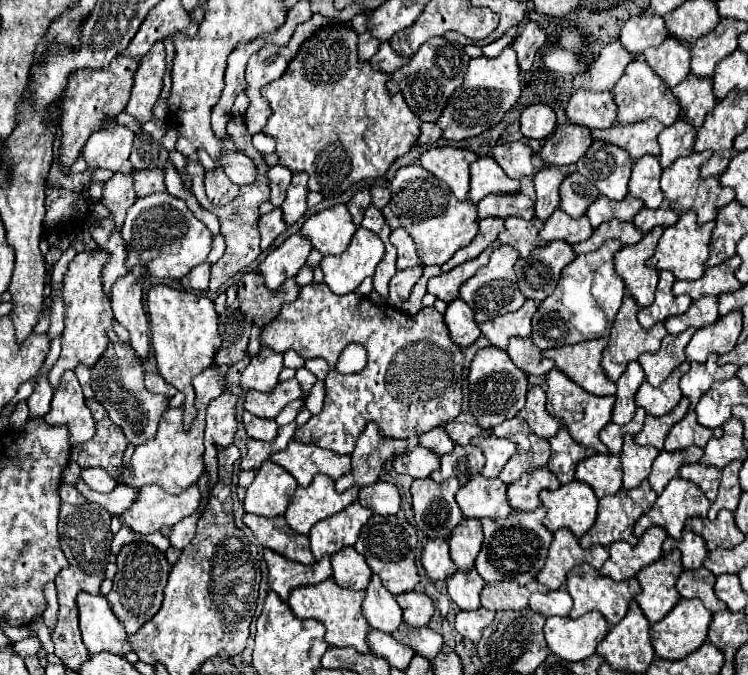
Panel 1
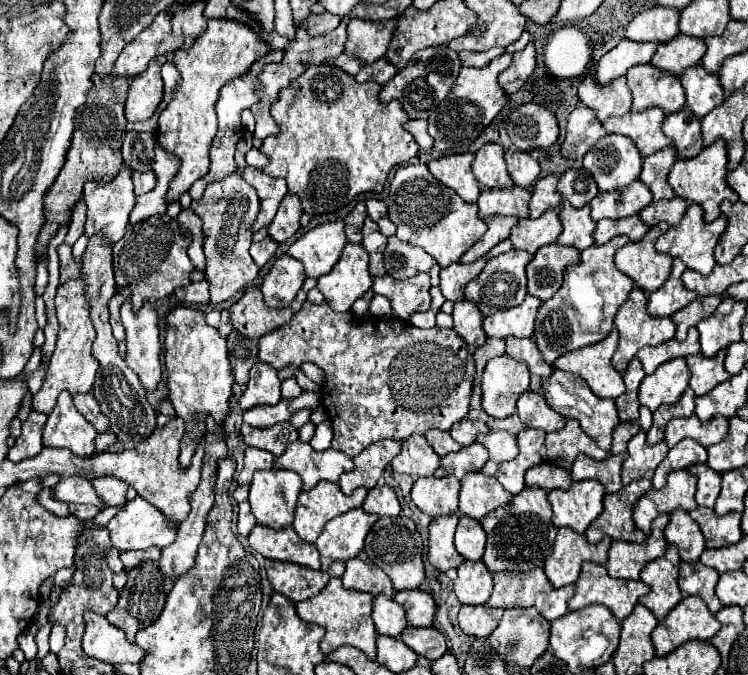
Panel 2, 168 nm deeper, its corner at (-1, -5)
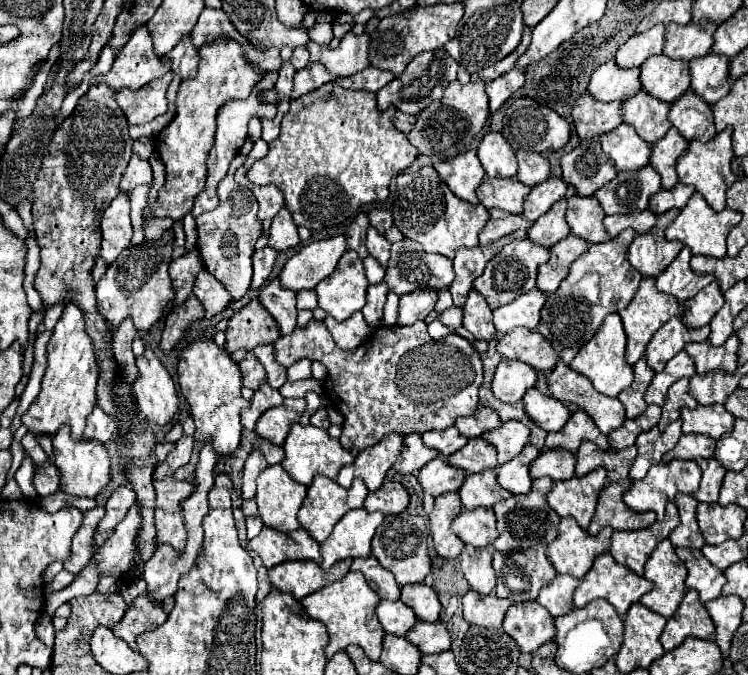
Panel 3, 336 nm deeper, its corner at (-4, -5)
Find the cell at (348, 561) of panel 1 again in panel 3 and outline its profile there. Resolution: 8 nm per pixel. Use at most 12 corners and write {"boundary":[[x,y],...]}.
{"boundary":[[357,557],[351,571],[363,573],[369,587],[389,601],[399,599],[391,571],[371,557]]}

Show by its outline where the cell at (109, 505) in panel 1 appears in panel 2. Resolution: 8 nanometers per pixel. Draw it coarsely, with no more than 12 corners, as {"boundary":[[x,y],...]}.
{"boundary":[[62,475],[52,497],[104,509],[92,483],[82,475]]}

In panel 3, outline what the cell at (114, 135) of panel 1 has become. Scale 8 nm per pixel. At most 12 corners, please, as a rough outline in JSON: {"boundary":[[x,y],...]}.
{"boundary":[[129,195],[101,211],[101,251],[113,263],[131,241]]}

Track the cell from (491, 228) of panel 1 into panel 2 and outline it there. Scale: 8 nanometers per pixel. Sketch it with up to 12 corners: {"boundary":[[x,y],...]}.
{"boundary":[[492,215],[488,231],[472,245],[460,263],[470,263],[508,239],[516,217]]}

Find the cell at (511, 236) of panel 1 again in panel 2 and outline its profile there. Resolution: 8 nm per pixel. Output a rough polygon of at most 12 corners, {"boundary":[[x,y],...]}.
{"boundary":[[562,203],[540,217],[520,219],[510,241],[536,253],[558,239]]}

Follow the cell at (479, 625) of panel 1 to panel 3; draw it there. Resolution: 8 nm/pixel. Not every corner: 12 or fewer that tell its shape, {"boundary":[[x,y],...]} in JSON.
{"boundary":[[495,595],[463,597],[463,617],[469,625],[501,627],[511,599]]}

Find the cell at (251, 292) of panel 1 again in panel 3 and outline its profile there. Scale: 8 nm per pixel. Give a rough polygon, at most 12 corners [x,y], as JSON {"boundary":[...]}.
{"boundary":[[259,299],[227,323],[227,351],[271,345],[281,331]]}

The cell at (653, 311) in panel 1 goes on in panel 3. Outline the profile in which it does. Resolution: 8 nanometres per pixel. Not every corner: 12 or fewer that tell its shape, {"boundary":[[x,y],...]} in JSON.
{"boundary":[[689,247],[657,277],[657,289],[685,303],[713,281],[689,267]]}

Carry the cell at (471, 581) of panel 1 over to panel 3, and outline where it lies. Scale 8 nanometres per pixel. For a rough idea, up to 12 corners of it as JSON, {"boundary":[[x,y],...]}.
{"boundary":[[465,547],[461,569],[471,589],[495,589],[491,549]]}

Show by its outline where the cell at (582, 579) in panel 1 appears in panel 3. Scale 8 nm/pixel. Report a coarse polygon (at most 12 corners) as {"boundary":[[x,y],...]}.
{"boundary":[[599,555],[575,589],[575,607],[607,599],[619,615],[653,583]]}

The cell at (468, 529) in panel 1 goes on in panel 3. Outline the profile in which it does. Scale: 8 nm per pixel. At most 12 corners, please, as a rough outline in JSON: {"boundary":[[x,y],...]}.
{"boundary":[[463,509],[451,529],[483,549],[497,539],[493,509]]}

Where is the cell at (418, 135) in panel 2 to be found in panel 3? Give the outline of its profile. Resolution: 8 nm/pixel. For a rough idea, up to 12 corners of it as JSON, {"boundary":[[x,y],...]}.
{"boundary":[[399,111],[395,127],[407,135],[413,129],[417,117]]}

